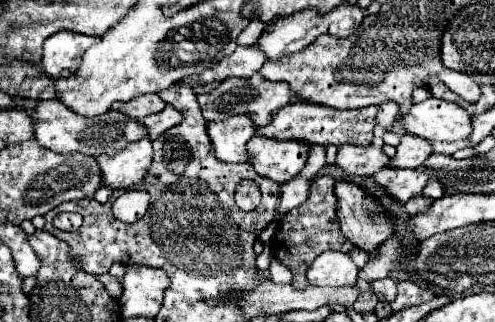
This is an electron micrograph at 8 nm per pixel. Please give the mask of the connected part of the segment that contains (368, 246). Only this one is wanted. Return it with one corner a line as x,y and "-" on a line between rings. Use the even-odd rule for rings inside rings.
337,180
335,196
337,196
337,220
341,224
341,230
345,238
351,240
357,248
371,254
379,244
383,244
393,234
397,218
387,214
383,204
375,196
371,196
365,186
349,182
349,180

